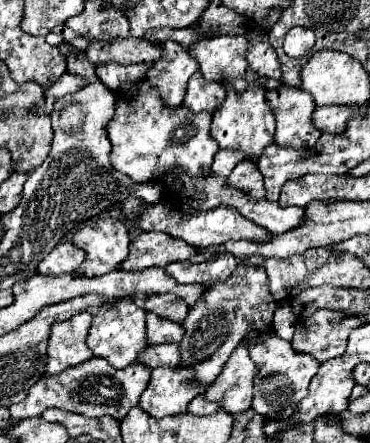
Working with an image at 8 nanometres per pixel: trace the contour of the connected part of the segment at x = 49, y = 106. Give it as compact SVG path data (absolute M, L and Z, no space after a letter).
M63 73L55 85L45 87L45 105L41 107L41 111L45 111L45 113L49 115L49 113L53 111L53 103L55 103L57 97L63 97L65 93L75 93L75 91L79 91L83 85L85 85L85 81L83 81L81 77Z

